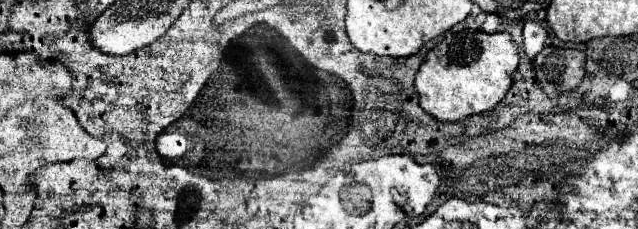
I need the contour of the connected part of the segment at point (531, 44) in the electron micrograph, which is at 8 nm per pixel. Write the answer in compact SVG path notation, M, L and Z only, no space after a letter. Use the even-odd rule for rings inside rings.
M526 21L524 23L524 53L530 59L536 57L542 51L546 39L548 39L548 33L546 33L544 27L540 27L534 21Z

